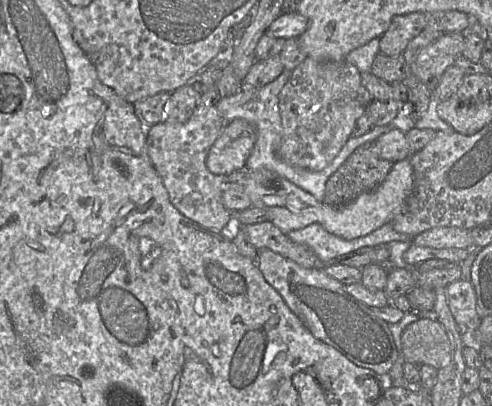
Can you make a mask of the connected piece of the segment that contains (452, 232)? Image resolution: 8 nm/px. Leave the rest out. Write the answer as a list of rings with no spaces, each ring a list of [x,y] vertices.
[[[436,227],[429,229],[413,237],[411,244],[435,249],[473,249],[470,230],[457,227]]]

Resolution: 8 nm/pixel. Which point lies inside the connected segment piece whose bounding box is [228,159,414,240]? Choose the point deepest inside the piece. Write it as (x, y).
(288, 207)

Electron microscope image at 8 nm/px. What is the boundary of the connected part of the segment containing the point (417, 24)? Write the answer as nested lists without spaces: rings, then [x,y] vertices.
[[[422,12],[394,16],[387,31],[380,37],[379,53],[388,57],[402,55],[409,42],[425,28],[428,17]]]

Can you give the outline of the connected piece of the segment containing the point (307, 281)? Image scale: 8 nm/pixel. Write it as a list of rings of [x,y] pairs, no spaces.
[[[270,249],[259,250],[257,266],[310,333],[357,366],[368,368],[377,375],[385,375],[397,360],[401,360],[388,324],[351,296],[344,285],[327,275],[321,267],[301,267]]]

